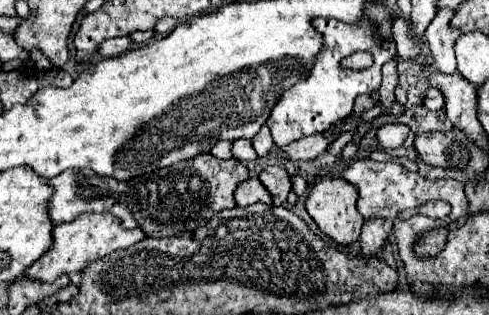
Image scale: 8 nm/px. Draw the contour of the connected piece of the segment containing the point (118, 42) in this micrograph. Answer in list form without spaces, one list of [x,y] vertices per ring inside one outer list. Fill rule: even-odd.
[[[122,35],[122,37],[114,37],[114,39],[108,39],[100,45],[98,53],[102,53],[102,57],[114,57],[114,55],[120,55],[122,51],[128,51],[132,49],[132,37],[130,35]]]

